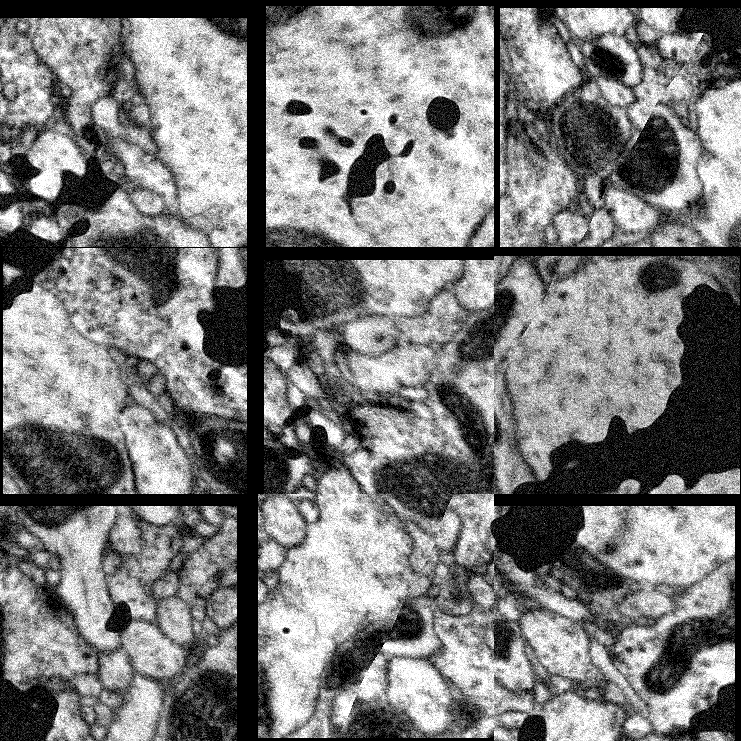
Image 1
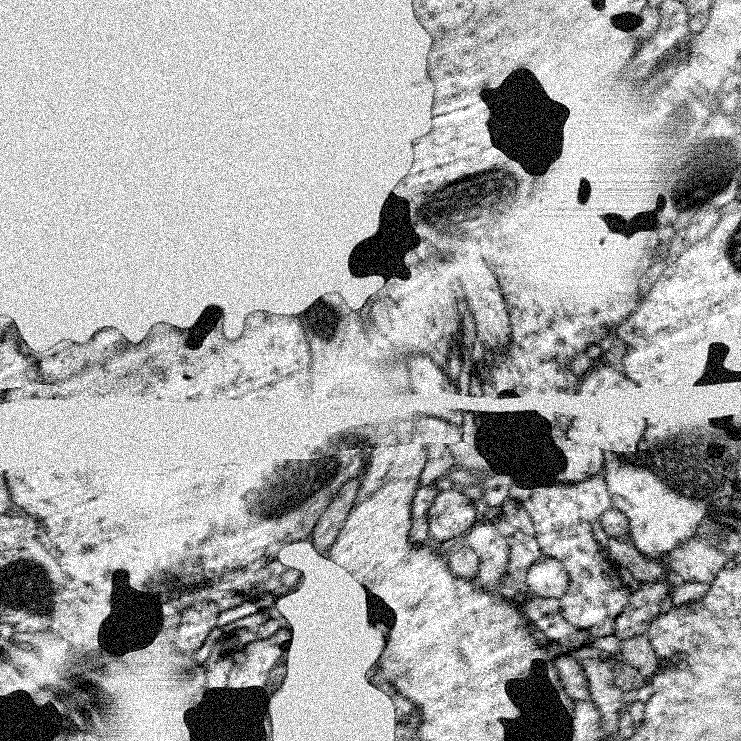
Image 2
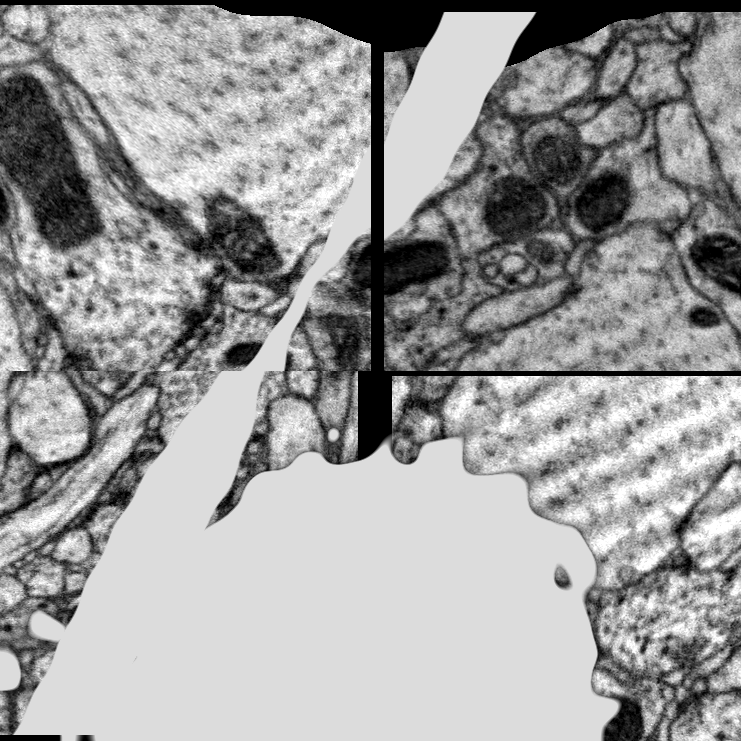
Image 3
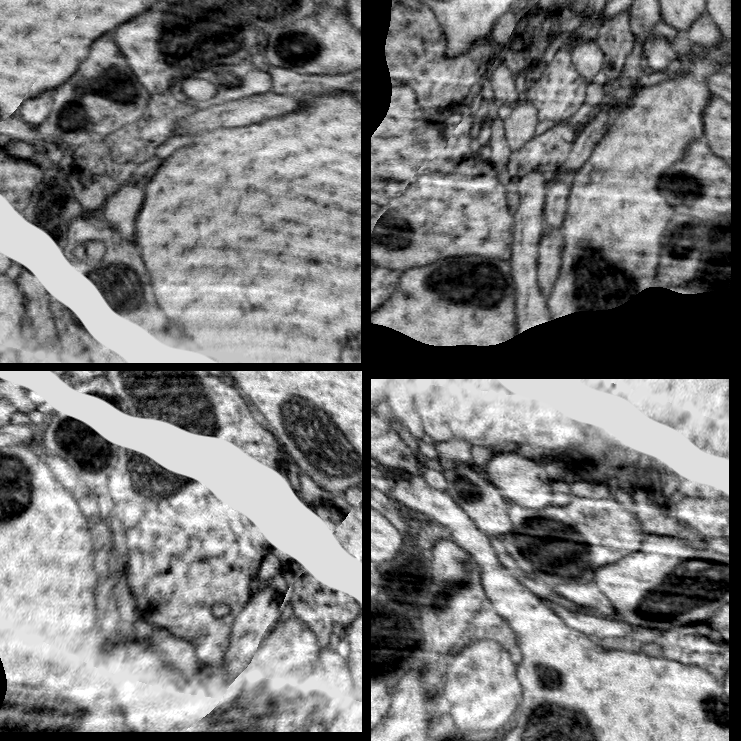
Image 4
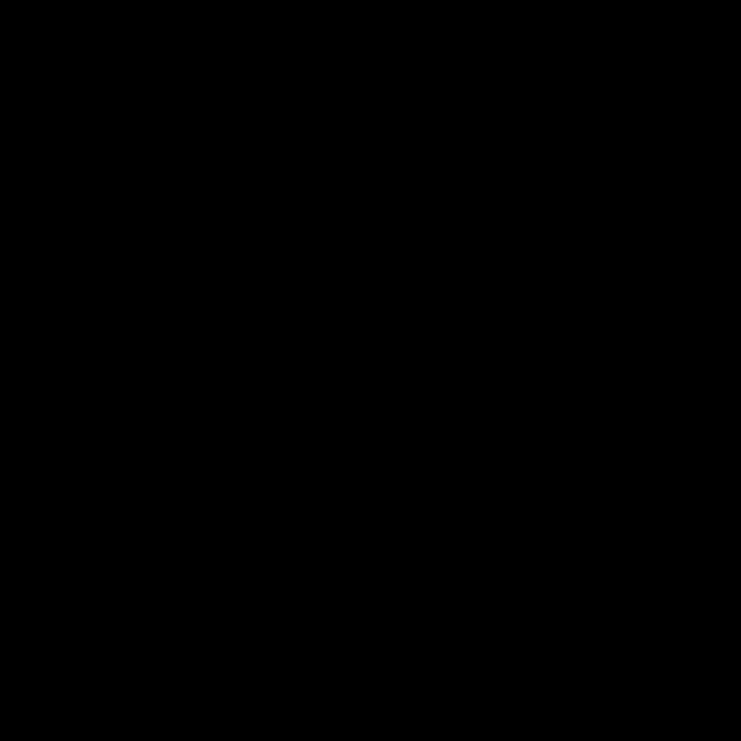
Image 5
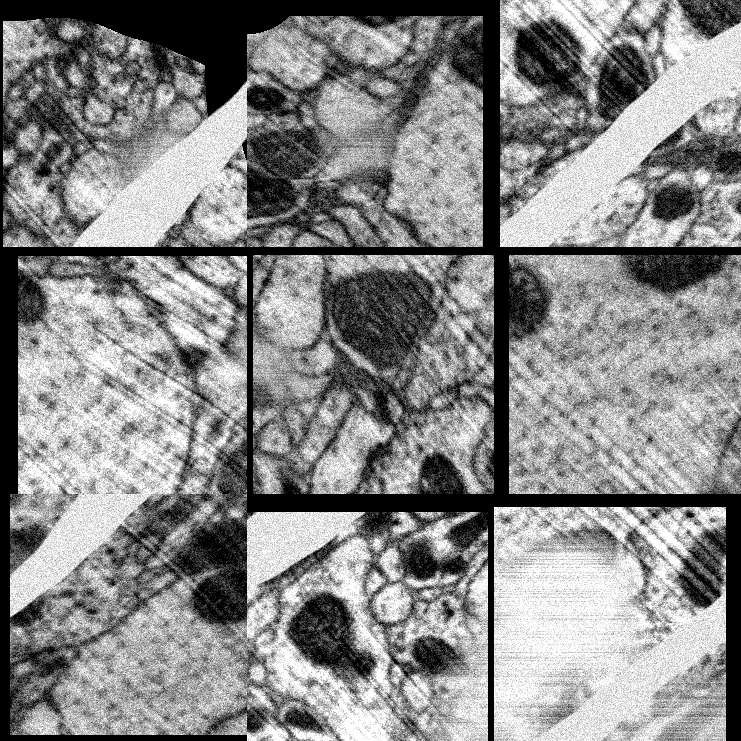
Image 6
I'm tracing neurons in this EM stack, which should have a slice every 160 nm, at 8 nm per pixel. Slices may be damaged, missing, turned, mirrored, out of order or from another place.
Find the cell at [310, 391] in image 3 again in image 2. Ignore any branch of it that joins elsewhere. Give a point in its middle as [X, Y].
[426, 383]

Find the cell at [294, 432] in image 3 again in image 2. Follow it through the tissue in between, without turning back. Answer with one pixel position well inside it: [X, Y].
[487, 683]

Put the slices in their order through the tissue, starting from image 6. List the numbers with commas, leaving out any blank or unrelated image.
6, 1, 2, 4, 3

